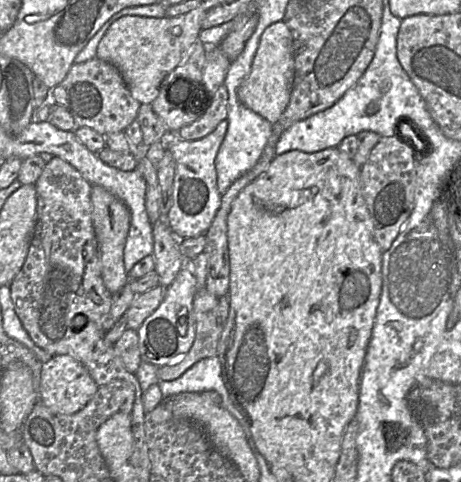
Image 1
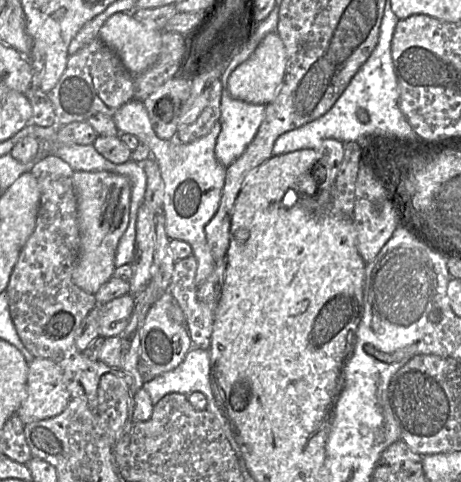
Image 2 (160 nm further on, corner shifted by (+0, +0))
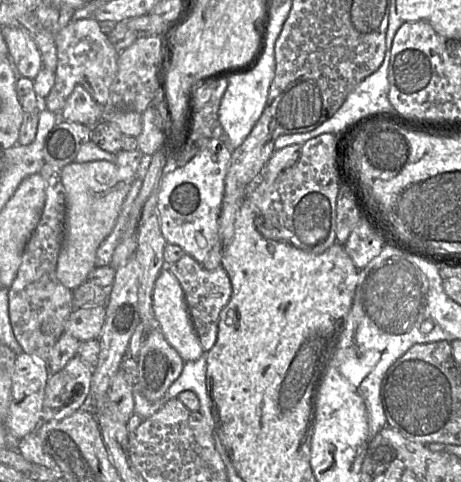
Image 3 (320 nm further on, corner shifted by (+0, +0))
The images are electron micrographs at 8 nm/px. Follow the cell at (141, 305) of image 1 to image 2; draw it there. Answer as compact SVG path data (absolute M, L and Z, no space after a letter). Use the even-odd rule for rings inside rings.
M125 294L105 304L100 304L98 335L118 336L129 323L134 309L134 296Z

